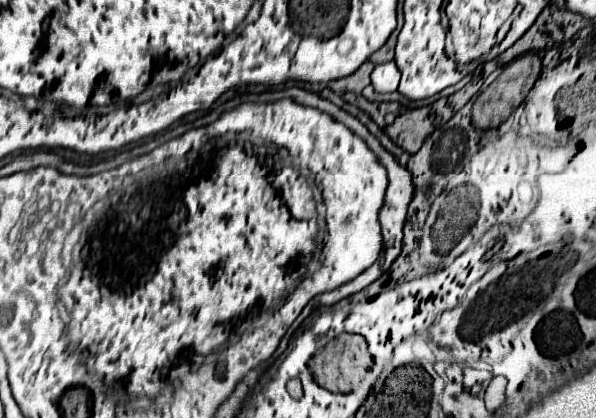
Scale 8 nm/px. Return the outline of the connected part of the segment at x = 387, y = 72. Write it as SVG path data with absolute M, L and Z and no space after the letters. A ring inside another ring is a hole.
M395 61L377 65L371 73L371 85L377 93L393 93L399 87L399 67Z

